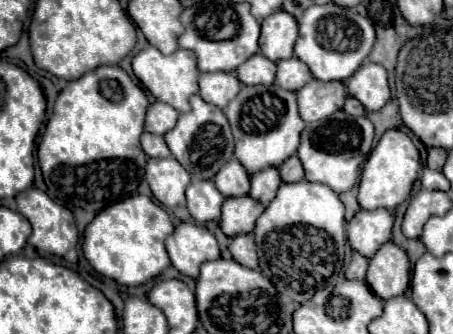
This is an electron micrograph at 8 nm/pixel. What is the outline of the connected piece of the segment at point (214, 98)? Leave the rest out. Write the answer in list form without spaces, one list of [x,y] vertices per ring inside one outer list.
[[[202,73],[200,75],[200,97],[216,107],[226,107],[226,103],[236,97],[242,83],[234,73]]]

